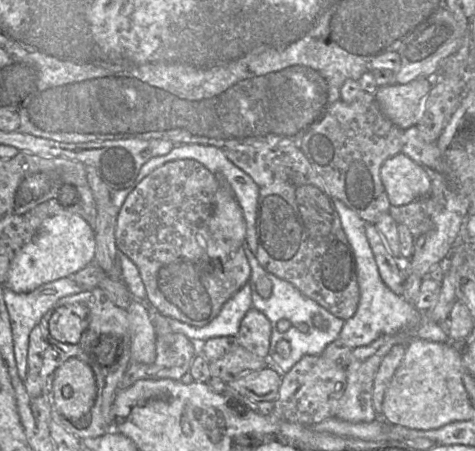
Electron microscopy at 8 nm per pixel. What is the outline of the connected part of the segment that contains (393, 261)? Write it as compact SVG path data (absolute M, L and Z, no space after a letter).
M367 223L366 236L383 282L395 294L403 295L402 263L391 254L386 240L373 223Z

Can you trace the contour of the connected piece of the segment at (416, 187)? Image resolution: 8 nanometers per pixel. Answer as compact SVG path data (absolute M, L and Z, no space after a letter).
M400 153L381 166L380 177L392 206L403 206L427 198L431 181L428 171Z

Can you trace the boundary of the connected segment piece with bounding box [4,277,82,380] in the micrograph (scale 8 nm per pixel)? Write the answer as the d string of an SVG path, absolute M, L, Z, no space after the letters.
M72 277L54 280L24 293L16 293L10 289L4 289L4 301L11 324L14 355L21 380L26 377L28 371L29 337L32 330L40 323L41 319L47 313L57 306L62 298L79 294L81 291L81 287Z

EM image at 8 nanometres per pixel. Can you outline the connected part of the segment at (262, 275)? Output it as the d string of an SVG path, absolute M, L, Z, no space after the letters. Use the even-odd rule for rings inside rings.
M244 247L244 251L251 269L249 285L253 291L252 305L254 309L265 315L272 325L271 352L275 352L281 340L288 341L291 345L290 353L286 359L280 358L291 364L290 369L304 356L320 356L329 344L338 339L345 321L302 295L287 281L264 270L248 247ZM314 315L320 315L323 318L322 328L312 326Z

